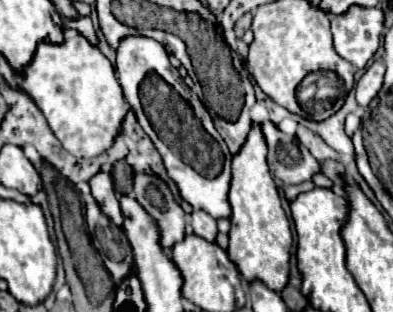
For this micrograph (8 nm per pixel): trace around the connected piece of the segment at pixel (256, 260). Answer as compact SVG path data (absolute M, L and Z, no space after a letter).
M252 124L246 142L240 152L232 158L232 180L230 180L230 206L232 206L232 230L228 256L238 266L244 280L260 280L274 292L280 292L288 284L288 260L292 246L292 232L286 212L278 196L278 188L268 170L266 162L266 140L260 124Z

